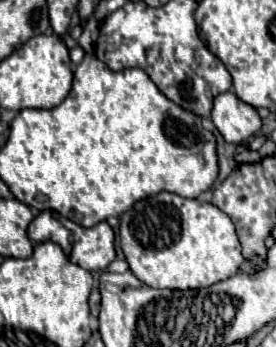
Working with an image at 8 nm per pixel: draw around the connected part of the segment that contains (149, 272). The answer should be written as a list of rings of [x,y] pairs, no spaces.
[[[166,191],[138,201],[130,211],[120,217],[120,245],[130,265],[130,271],[142,283],[154,289],[204,289],[224,279],[230,279],[238,273],[238,267],[244,263],[234,223],[226,213],[222,213],[212,203],[186,199]]]

